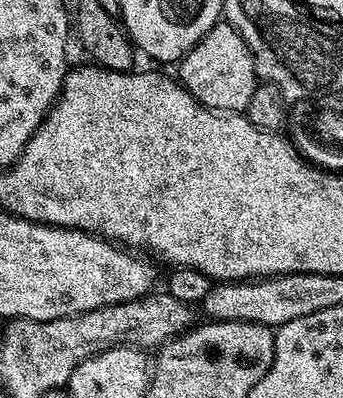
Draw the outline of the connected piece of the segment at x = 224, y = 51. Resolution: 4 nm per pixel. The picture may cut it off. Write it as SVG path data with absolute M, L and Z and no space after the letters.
M218 22L199 38L196 46L176 65L176 75L182 86L199 103L217 112L244 113L251 94L255 94L259 77L247 42L227 22Z

